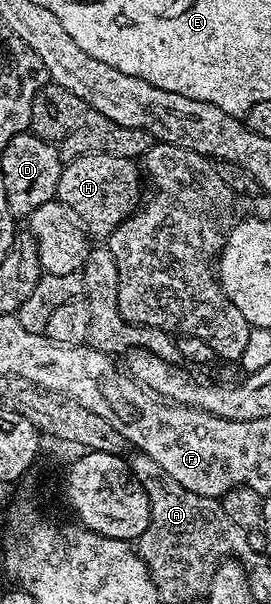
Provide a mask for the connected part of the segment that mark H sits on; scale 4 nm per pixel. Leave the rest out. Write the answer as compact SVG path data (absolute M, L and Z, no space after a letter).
M86 154L64 165L55 189L58 201L71 211L76 223L92 239L114 235L115 229L140 205L141 170L132 159L108 154Z

